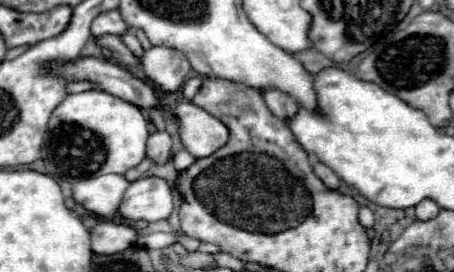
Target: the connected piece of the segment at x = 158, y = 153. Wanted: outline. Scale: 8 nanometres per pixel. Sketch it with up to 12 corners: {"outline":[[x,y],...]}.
{"outline":[[166,131],[148,139],[148,159],[164,165],[172,159],[172,139]]}

